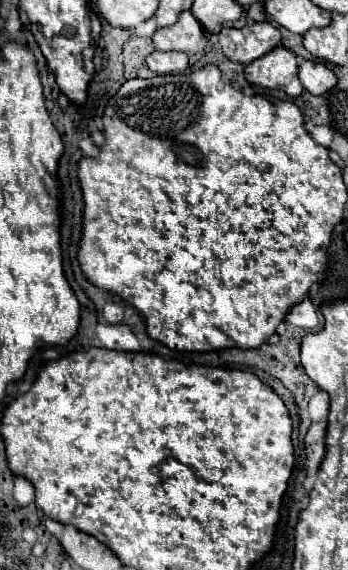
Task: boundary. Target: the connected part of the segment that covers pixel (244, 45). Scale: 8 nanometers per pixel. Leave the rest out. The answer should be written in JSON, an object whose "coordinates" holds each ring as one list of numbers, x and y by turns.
{"coordinates":[[256,22,240,30,222,28,222,32,218,34,218,42,222,46,222,52,230,60,240,64,250,64,256,58,278,48,282,36,280,30,274,28,270,22]]}

